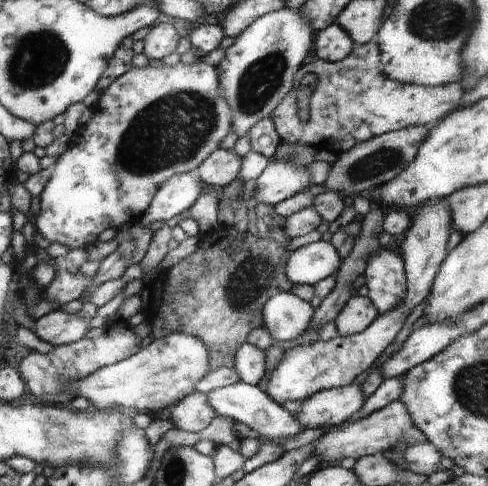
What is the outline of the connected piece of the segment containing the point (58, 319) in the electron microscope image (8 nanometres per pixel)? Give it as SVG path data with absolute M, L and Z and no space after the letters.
M84 302L78 313L65 313L60 309L54 309L48 315L44 315L35 321L34 334L36 337L51 346L72 344L80 341L90 327L90 321L98 312L96 305Z

